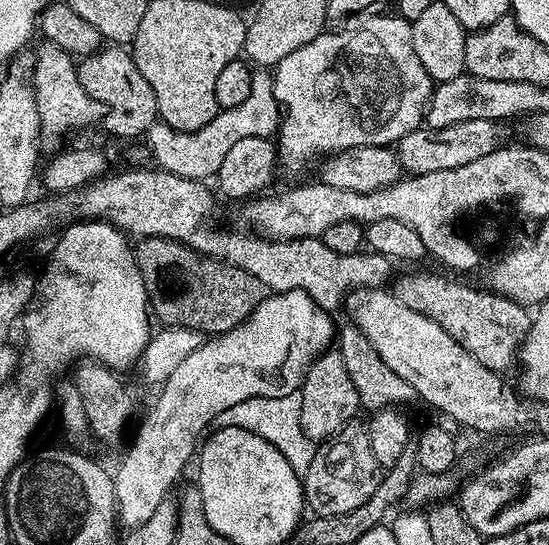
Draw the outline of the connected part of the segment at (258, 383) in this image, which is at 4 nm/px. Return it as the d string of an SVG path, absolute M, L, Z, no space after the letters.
M278 291L265 297L265 299L253 309L250 313L250 317L246 317L246 321L242 321L234 329L224 331L218 336L201 342L200 347L196 349L194 353L190 353L190 357L186 357L186 361L182 361L182 365L178 365L178 369L174 369L174 373L170 373L170 377L159 388L160 396L157 397L156 404L152 407L152 412L141 421L140 428L137 429L136 436L132 439L132 448L125 453L124 460L120 463L120 468L114 471L114 482L116 485L116 517L119 526L124 529L140 527L152 516L154 509L158 509L158 505L162 505L162 501L169 498L170 492L168 492L168 490L171 489L176 478L178 478L183 471L184 466L186 466L191 459L193 462L194 456L197 454L198 440L205 434L204 427L209 426L208 428L211 428L213 424L215 424L218 413L230 409L230 405L238 405L238 401L250 401L250 397L286 397L287 395L297 394L300 388L304 386L304 378L310 369L310 365L319 355L323 355L325 351L333 346L334 327L332 331L332 319L333 316L329 314L329 312L323 311L305 291Z

